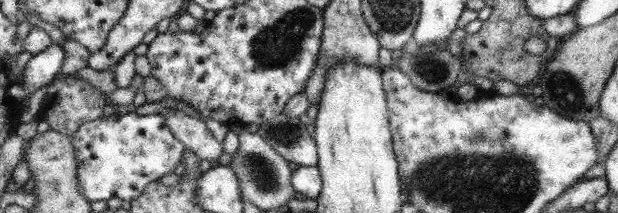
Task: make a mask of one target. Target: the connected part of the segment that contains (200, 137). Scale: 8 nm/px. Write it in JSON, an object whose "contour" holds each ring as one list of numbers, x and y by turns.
{"contour":[[165,108,161,114,166,117,171,131,178,136,179,141,186,144,186,149,194,151,201,160,217,162,223,155,223,144,213,137,213,133,199,118,193,118,175,108]]}

